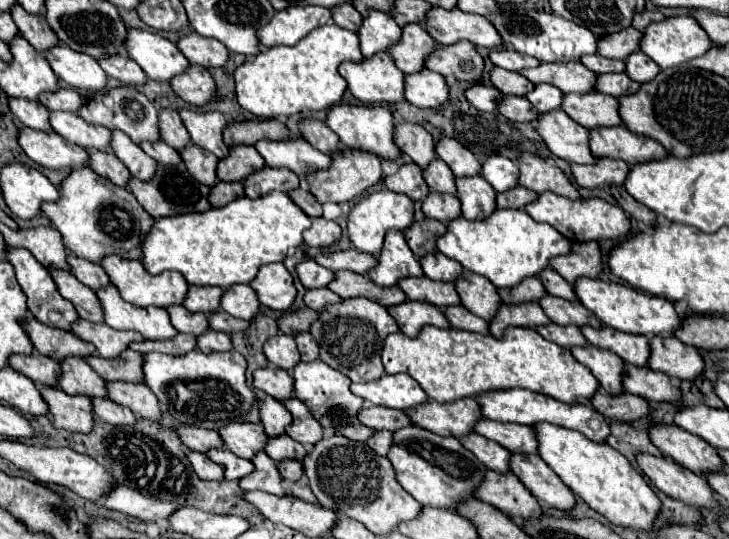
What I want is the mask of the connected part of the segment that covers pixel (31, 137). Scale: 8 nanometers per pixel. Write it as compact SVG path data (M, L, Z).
M30 128L20 130L20 146L40 166L52 170L76 170L90 166L90 156L84 148L68 144L56 132L36 132Z

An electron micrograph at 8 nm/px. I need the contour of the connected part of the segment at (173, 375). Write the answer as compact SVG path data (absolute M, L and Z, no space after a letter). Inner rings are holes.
M194 350L184 356L146 354L144 356L144 384L152 388L160 404L180 422L234 422L240 420L258 402L256 390L246 382L246 360L236 350L222 354L204 354Z

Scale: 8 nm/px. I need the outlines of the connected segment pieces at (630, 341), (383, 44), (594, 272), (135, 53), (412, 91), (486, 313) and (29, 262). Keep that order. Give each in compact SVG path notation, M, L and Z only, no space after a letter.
M584 326L582 334L590 344L618 354L626 364L648 366L650 342L646 336L628 336L624 332L616 332L614 328L606 328L606 326L602 330Z
M372 12L368 18L364 18L358 38L362 54L372 58L376 52L388 52L390 46L400 42L402 28L394 22L394 18L384 16L384 12Z
M598 242L572 244L568 256L558 256L550 264L564 280L574 284L578 278L600 278L602 274L602 252Z
M128 28L128 52L146 76L156 82L170 82L190 66L188 58L176 48L176 44L154 32Z
M430 70L406 76L406 100L418 108L438 108L448 102L446 80Z
M464 270L464 274L454 282L454 286L460 294L462 306L468 308L472 314L484 318L486 322L490 322L498 314L498 308L502 304L500 294L492 282L484 280L484 276L476 276Z
M8 248L8 260L16 270L16 278L28 298L28 308L32 312L32 316L36 320L40 320L42 324L48 324L52 328L60 328L66 332L72 332L72 324L80 320L74 304L70 300L66 300L64 296L60 296L56 282L52 280L52 274L48 268L44 268L44 264L40 264L30 252L24 252L20 248Z

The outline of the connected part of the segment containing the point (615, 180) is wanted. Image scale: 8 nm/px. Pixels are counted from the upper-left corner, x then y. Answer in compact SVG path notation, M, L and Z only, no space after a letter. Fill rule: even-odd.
M598 158L596 164L592 166L580 166L580 164L570 164L572 174L578 186L594 190L594 188L604 188L604 186L622 186L630 166L622 160L604 160Z

